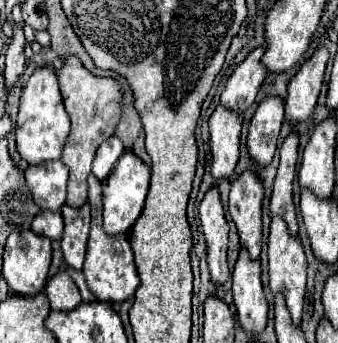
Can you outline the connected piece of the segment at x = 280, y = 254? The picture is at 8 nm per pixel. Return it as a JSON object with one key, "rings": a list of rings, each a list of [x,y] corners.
{"rings":[[[274,218],[270,224],[268,236],[268,272],[270,272],[270,290],[272,294],[282,294],[288,306],[288,312],[296,326],[302,324],[302,304],[306,292],[306,256],[298,238],[288,234],[288,228],[282,218]]]}

